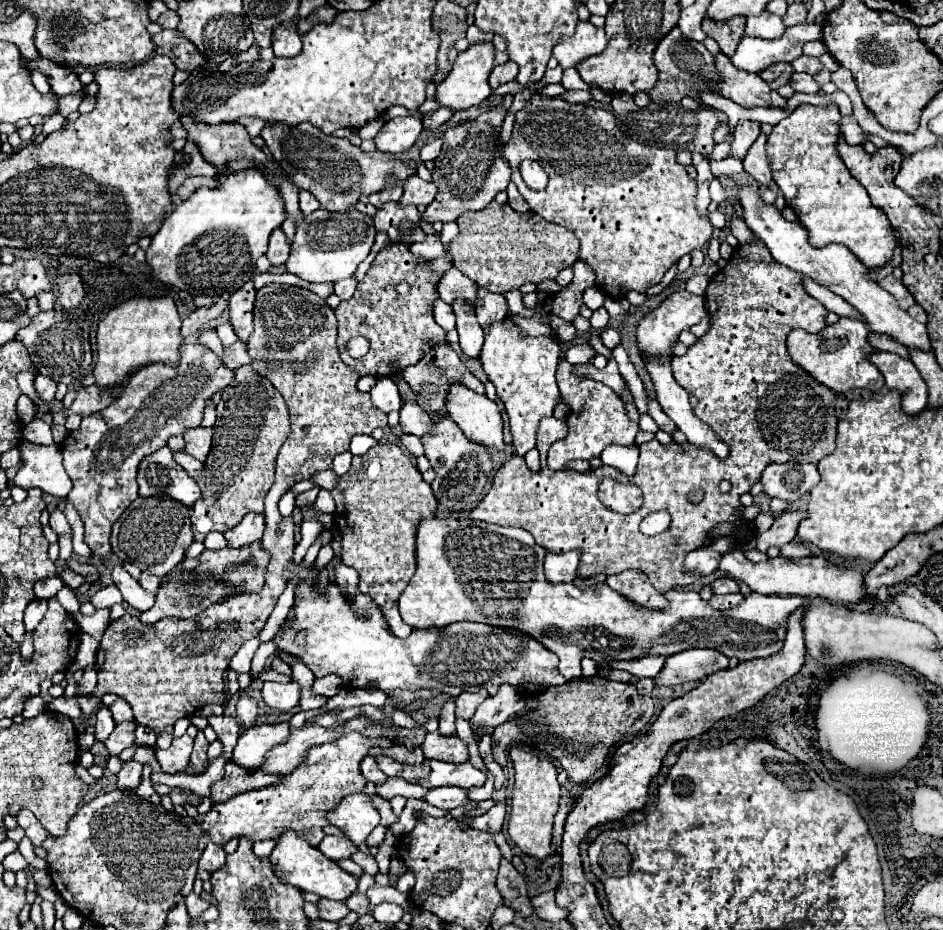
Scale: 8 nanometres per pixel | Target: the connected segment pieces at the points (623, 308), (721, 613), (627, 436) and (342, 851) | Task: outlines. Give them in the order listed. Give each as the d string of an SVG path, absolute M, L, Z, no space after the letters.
M606 298L604 308L608 310L608 314L626 314L628 312L628 300L614 300L614 298Z
M428 518L422 520L416 534L416 574L410 578L404 588L398 606L402 620L418 630L426 628L444 628L452 622L472 620L494 626L512 626L520 632L534 634L538 642L548 646L554 654L560 656L560 674L568 680L580 678L580 660L584 656L596 660L600 666L606 666L614 660L632 660L638 654L648 652L648 646L656 654L672 656L688 648L716 648L728 658L736 656L742 660L764 658L776 654L784 644L786 618L790 612L806 604L802 596L750 596L734 610L714 610L706 600L700 598L696 590L674 588L668 590L670 606L664 612L642 610L632 606L620 594L610 590L607 584L596 584L586 590L574 584L552 584L544 576L544 558L546 550L538 546L530 532L522 528L502 528L496 524L486 524L470 518Z
M560 360L558 364L558 388L562 394L562 400L570 408L566 416L566 424L570 428L568 436L564 440L558 440L550 446L548 452L548 468L550 470L566 470L568 462L572 460L592 460L598 458L600 452L610 446L634 446L634 438L638 434L638 424L630 422L626 416L626 410L622 406L622 400L602 382L580 378L576 376L576 366L568 360Z
M326 836L320 842L318 848L322 850L324 856L328 856L334 862L338 862L342 858L350 858L356 852L356 846L354 846L352 840L348 840L348 838L336 838L336 836Z

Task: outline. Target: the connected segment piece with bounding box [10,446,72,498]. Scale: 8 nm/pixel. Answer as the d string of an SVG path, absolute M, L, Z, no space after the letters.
M54 446L42 454L22 454L22 460L24 464L18 468L18 474L10 484L24 490L40 488L56 498L64 498L72 490L72 480L62 466L62 454L60 450L56 454Z

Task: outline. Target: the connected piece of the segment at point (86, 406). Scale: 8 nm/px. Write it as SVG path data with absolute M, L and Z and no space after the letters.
M82 386L76 392L76 398L70 406L70 414L78 414L78 416L90 416L94 412L100 412L104 408L110 406L110 402L120 394L120 390L116 390L116 394L100 394L100 390L96 390L96 386Z

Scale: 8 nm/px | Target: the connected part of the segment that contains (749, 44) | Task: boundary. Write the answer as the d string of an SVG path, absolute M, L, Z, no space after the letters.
M796 24L790 26L784 34L784 38L778 40L760 40L744 36L736 48L736 54L730 58L730 62L738 70L760 74L762 70L770 68L778 62L794 62L802 56L802 44L810 40L822 38L818 24Z

